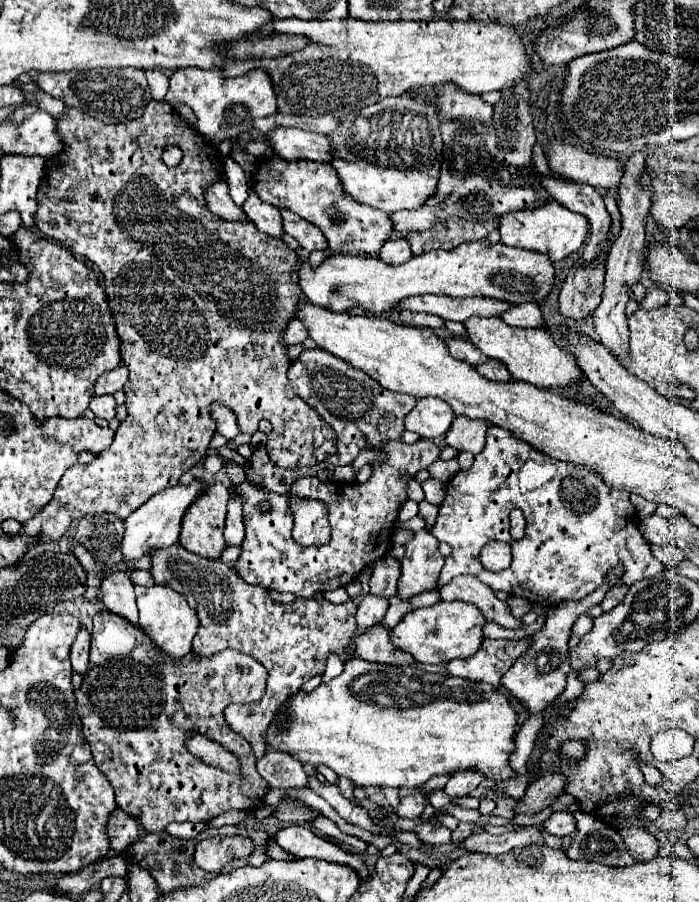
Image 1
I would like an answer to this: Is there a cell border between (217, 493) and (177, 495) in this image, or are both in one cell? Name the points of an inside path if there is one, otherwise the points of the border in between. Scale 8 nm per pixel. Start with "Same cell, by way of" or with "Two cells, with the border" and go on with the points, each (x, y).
Two cells, with the border (178, 543), (182, 518), (190, 504), (205, 491), (206, 484)

